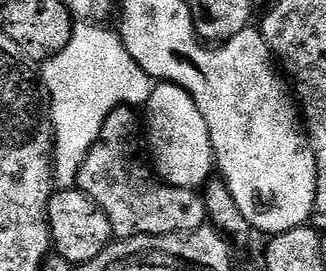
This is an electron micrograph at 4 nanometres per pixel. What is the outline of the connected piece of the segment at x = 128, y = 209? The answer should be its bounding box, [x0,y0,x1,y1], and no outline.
[75,105,207,237]

